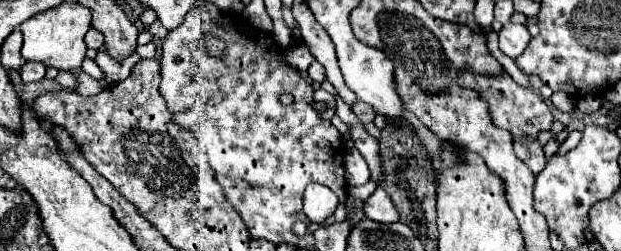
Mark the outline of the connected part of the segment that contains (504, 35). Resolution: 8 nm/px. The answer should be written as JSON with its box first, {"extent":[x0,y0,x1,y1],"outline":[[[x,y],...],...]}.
{"extent":[498,22,530,58],"outline":[[[508,22],[508,24],[504,24],[502,30],[498,32],[498,40],[500,40],[500,50],[502,50],[506,56],[518,58],[518,56],[526,50],[526,46],[528,46],[528,42],[530,42],[530,32],[528,32],[528,28],[522,26],[522,24],[512,24],[512,22]]]}

